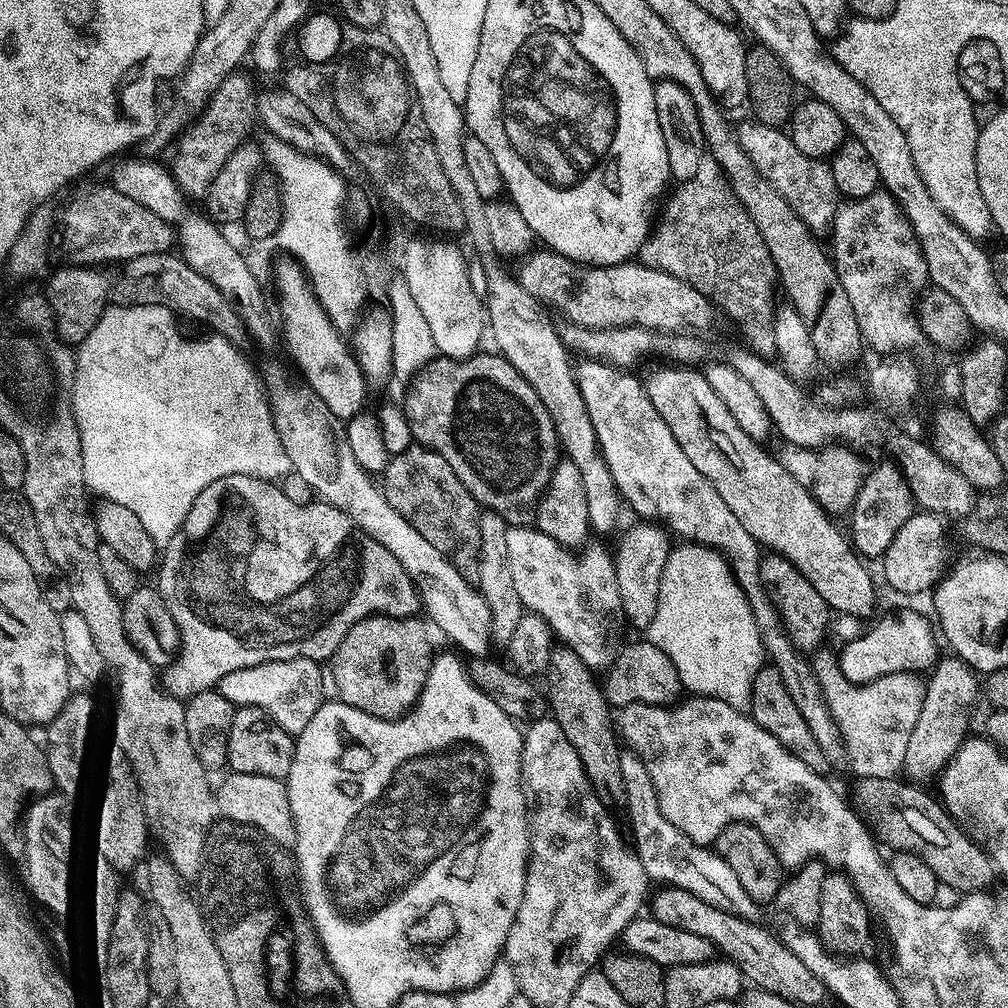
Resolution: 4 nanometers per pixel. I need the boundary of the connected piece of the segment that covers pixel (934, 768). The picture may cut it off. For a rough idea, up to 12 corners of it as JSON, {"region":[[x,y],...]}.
{"region":[[959,656],[924,685],[902,772],[935,781],[969,735],[977,673]]}

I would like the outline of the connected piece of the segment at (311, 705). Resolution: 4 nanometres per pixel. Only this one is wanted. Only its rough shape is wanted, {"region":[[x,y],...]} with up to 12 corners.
{"region":[[301,656],[226,674],[237,707],[267,710],[297,736],[326,699],[319,661]]}

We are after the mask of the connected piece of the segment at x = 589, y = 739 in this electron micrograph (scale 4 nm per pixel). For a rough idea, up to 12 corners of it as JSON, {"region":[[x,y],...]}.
{"region":[[550,654],[546,699],[592,789],[623,801],[622,744],[597,673]]}

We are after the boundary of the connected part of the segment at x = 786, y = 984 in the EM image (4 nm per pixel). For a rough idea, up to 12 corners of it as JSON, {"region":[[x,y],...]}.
{"region":[[664,886],[650,912],[702,934],[747,983],[800,1006],[826,996],[755,919]]}

